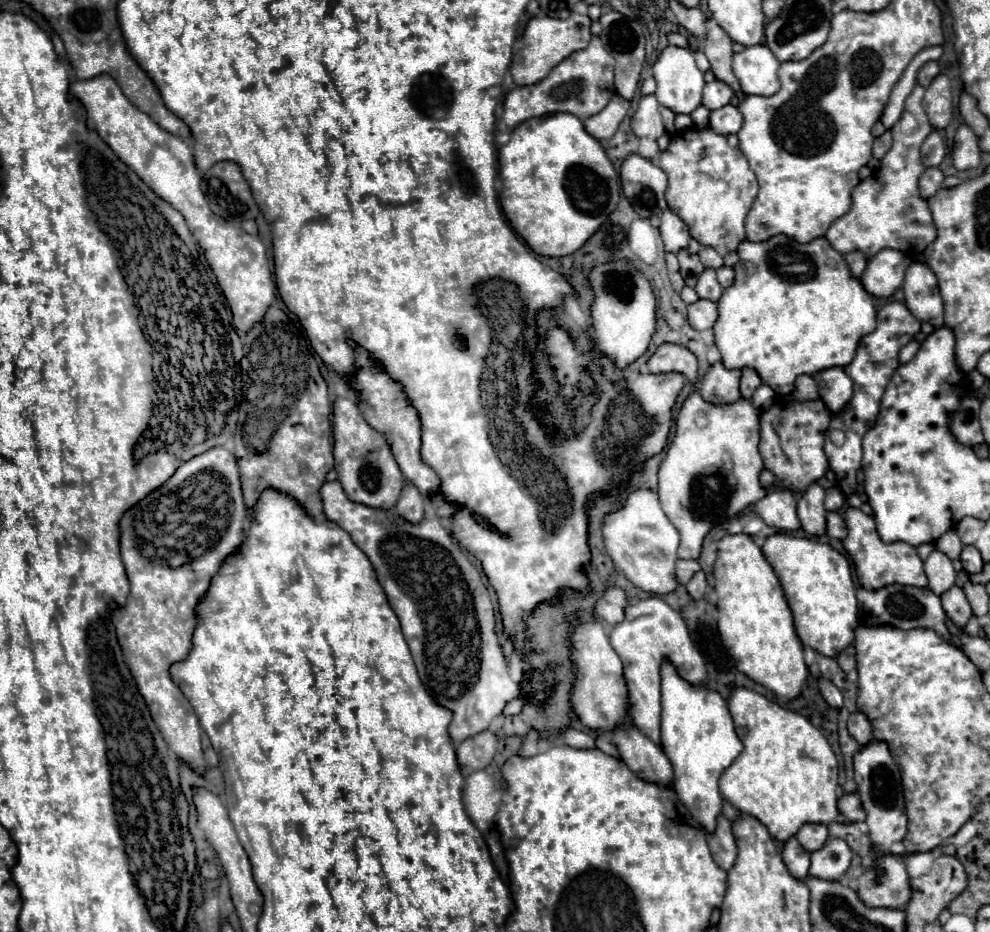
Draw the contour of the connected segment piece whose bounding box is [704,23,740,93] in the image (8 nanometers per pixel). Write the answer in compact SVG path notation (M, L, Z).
M716 23L710 25L710 35L708 35L708 41L704 45L704 53L710 61L710 69L716 75L716 79L728 83L736 93L740 93L738 79L732 73L732 55L734 55L732 39Z

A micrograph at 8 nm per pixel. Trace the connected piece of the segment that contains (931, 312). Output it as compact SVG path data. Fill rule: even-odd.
M912 263L904 277L904 297L910 313L934 327L944 327L944 303L940 299L936 275L926 263Z

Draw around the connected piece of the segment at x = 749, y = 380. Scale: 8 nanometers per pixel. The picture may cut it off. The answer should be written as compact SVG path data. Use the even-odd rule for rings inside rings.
M744 367L744 369L742 369L742 379L740 379L740 393L742 393L746 399L750 399L752 393L754 393L754 389L756 389L758 385L762 385L762 381L760 381L760 377L756 375L756 371L752 371L750 367Z

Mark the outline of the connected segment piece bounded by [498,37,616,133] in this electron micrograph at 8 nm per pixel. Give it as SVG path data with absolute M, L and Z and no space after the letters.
M594 37L586 49L580 49L580 51L568 55L542 81L538 81L534 85L526 85L526 87L514 87L510 91L510 95L504 99L504 113L498 121L498 131L510 133L516 125L520 125L526 119L550 115L550 113L558 113L558 111L572 113L584 121L584 119L596 115L598 111L602 111L610 103L612 95L616 95L614 59L602 47L600 39Z

